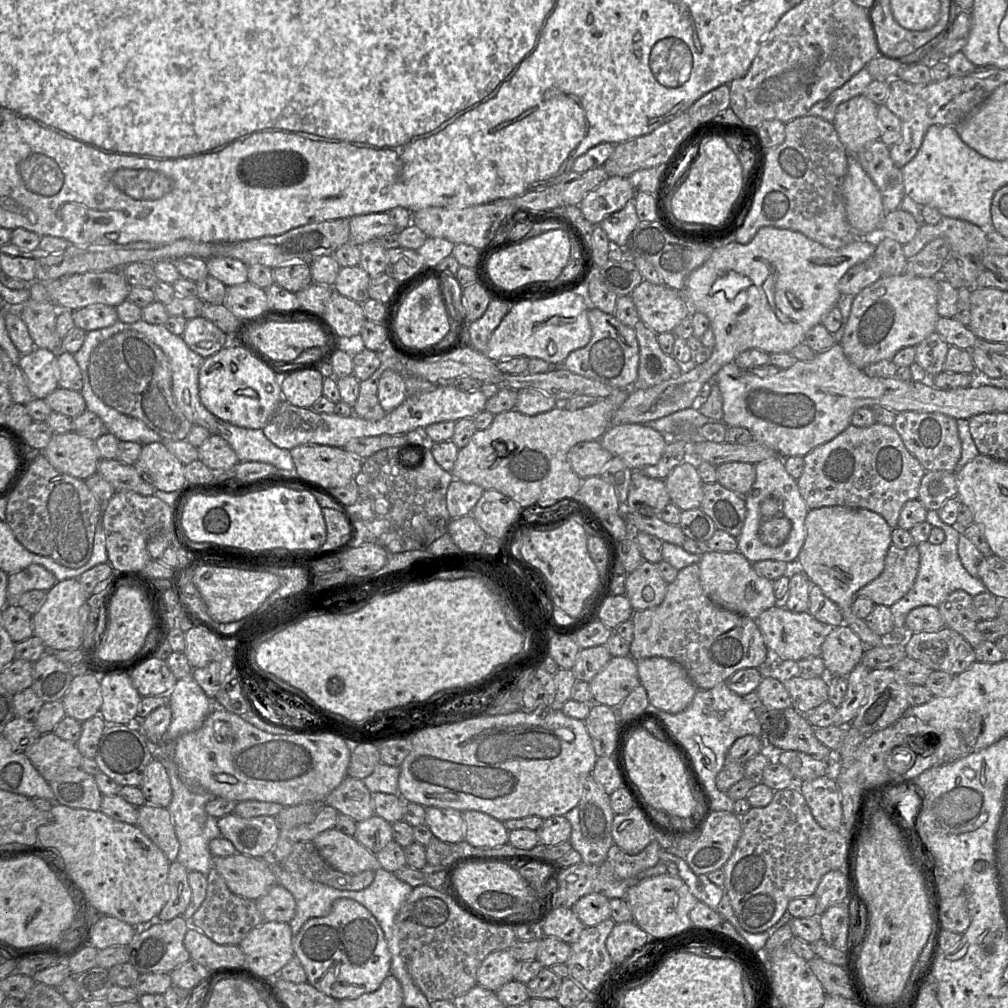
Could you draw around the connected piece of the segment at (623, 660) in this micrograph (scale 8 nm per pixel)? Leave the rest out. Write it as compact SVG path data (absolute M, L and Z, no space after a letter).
M630 655L611 657L589 684L594 703L617 708L640 685L637 661Z

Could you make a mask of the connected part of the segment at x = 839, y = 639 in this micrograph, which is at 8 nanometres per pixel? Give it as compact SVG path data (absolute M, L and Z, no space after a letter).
M847 625L829 628L821 653L826 676L847 677L861 663L866 648L859 636Z

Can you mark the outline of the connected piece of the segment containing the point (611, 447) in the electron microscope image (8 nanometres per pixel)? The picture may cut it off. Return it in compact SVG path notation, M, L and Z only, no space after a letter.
M622 424L611 425L599 441L613 457L621 458L632 470L641 470L646 466L658 463L668 438L646 424Z

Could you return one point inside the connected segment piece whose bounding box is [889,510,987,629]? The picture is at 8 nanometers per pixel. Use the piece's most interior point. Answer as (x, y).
(941, 572)

